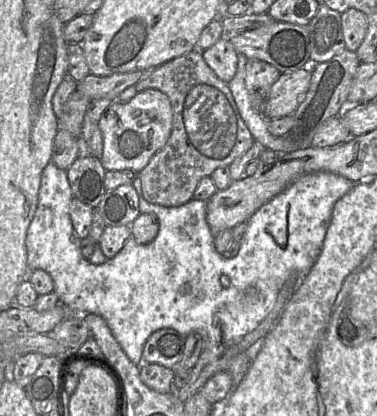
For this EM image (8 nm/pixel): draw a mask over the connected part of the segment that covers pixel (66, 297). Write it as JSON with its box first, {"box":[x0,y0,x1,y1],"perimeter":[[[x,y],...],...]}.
{"box":[26,160,355,364],"perimeter":[[[52,160],[44,168],[41,176],[41,184],[38,196],[38,206],[35,215],[28,227],[26,233],[26,250],[27,250],[27,265],[30,271],[44,270],[47,272],[54,283],[54,293],[58,296],[60,303],[63,304],[67,310],[68,315],[71,314],[96,314],[105,319],[109,328],[111,329],[114,337],[120,344],[123,351],[130,358],[130,360],[137,364],[143,364],[142,352],[144,345],[150,335],[160,329],[174,329],[183,335],[188,335],[190,332],[197,332],[202,336],[203,342],[216,342],[216,343],[237,343],[247,333],[253,331],[260,323],[272,312],[276,305],[276,301],[280,290],[284,284],[294,274],[299,272],[307,272],[314,266],[323,246],[323,242],[329,227],[332,212],[335,203],[347,194],[355,183],[349,179],[334,174],[331,172],[314,172],[299,176],[293,180],[281,193],[272,198],[266,204],[261,206],[246,222],[247,230],[243,237],[237,256],[233,259],[226,259],[221,254],[218,254],[214,248],[214,236],[206,221],[206,202],[192,199],[189,202],[178,207],[165,207],[157,204],[149,203],[145,200],[141,181],[138,175],[132,182],[139,198],[139,210],[143,214],[154,214],[159,221],[159,232],[156,238],[149,244],[138,244],[131,237],[126,241],[124,247],[111,259],[107,259],[104,264],[94,265],[85,259],[81,252],[81,241],[71,222],[69,215],[69,208],[71,200],[74,198],[67,176],[67,170],[58,168]]]}

